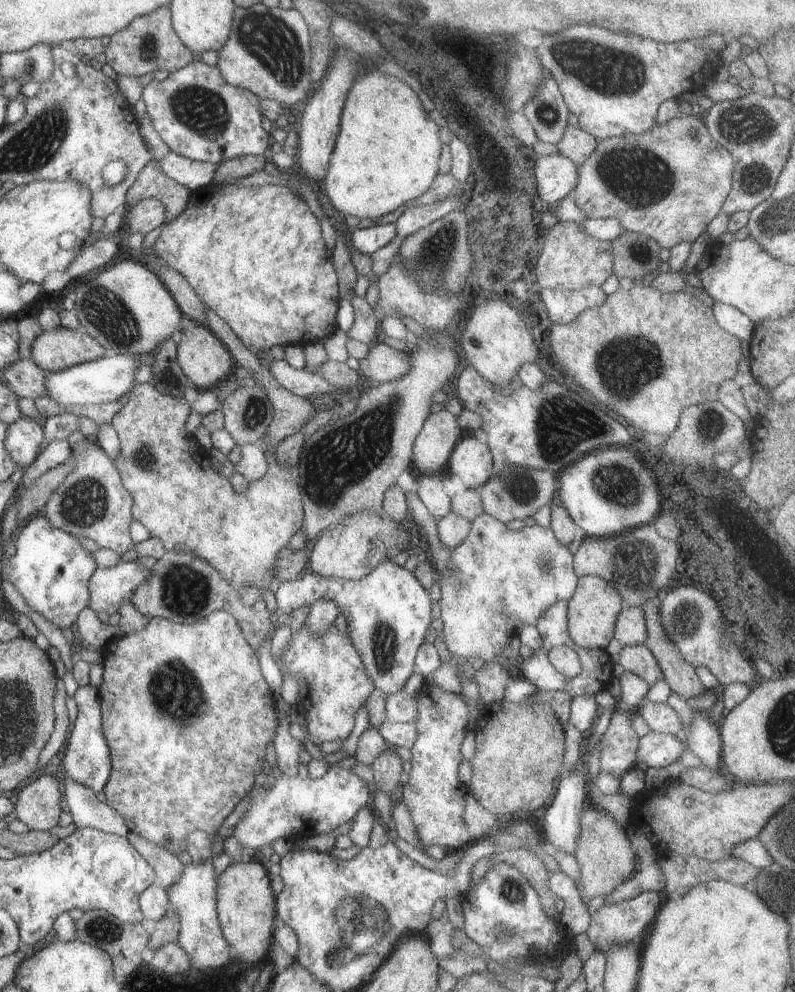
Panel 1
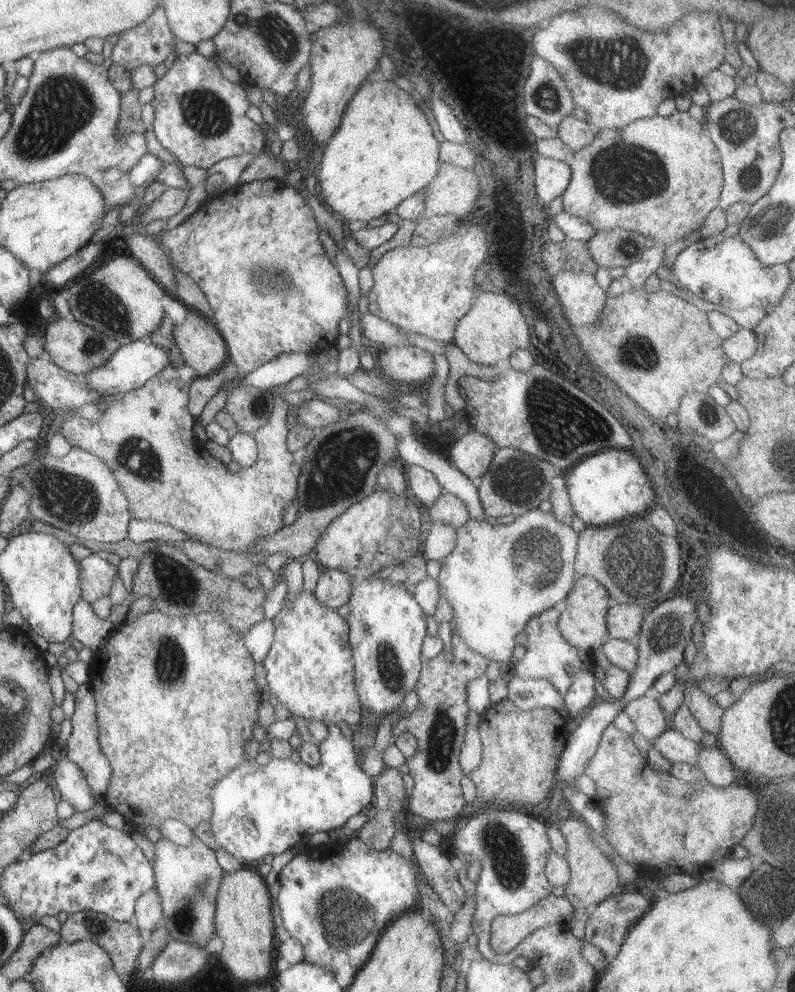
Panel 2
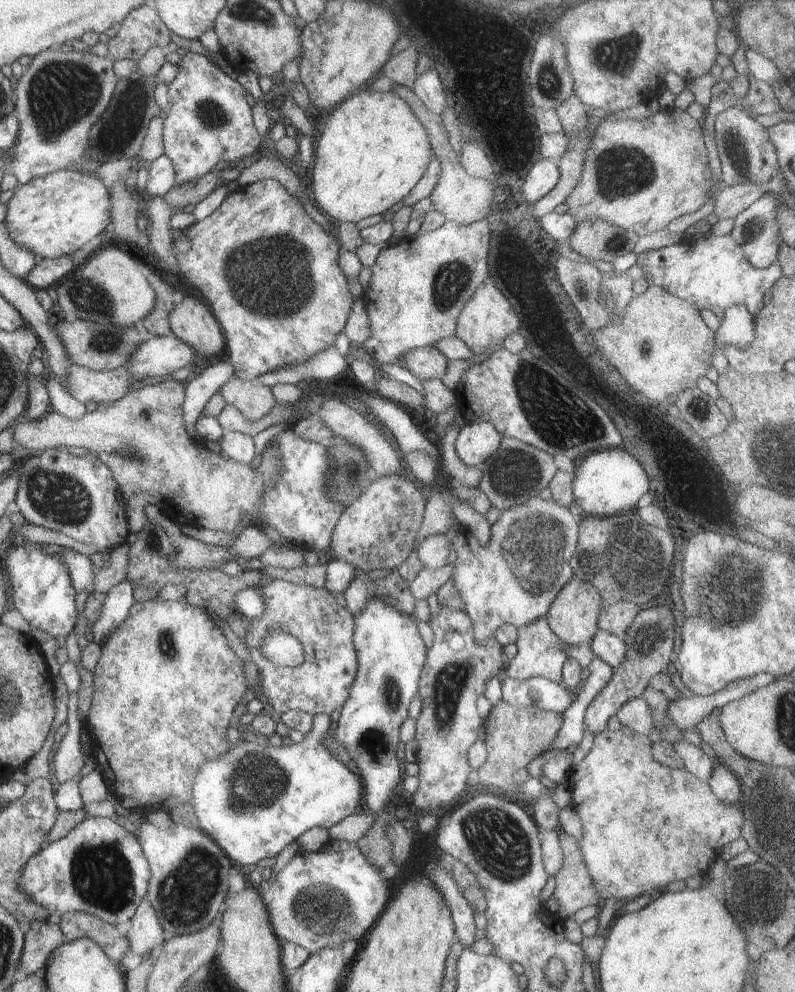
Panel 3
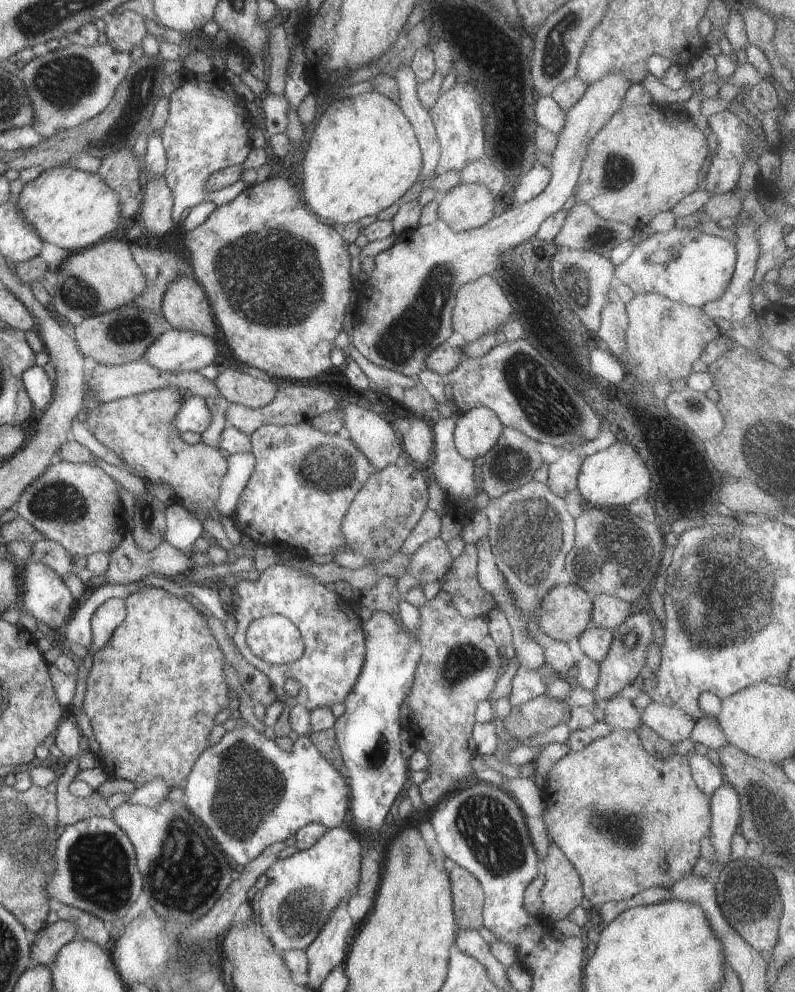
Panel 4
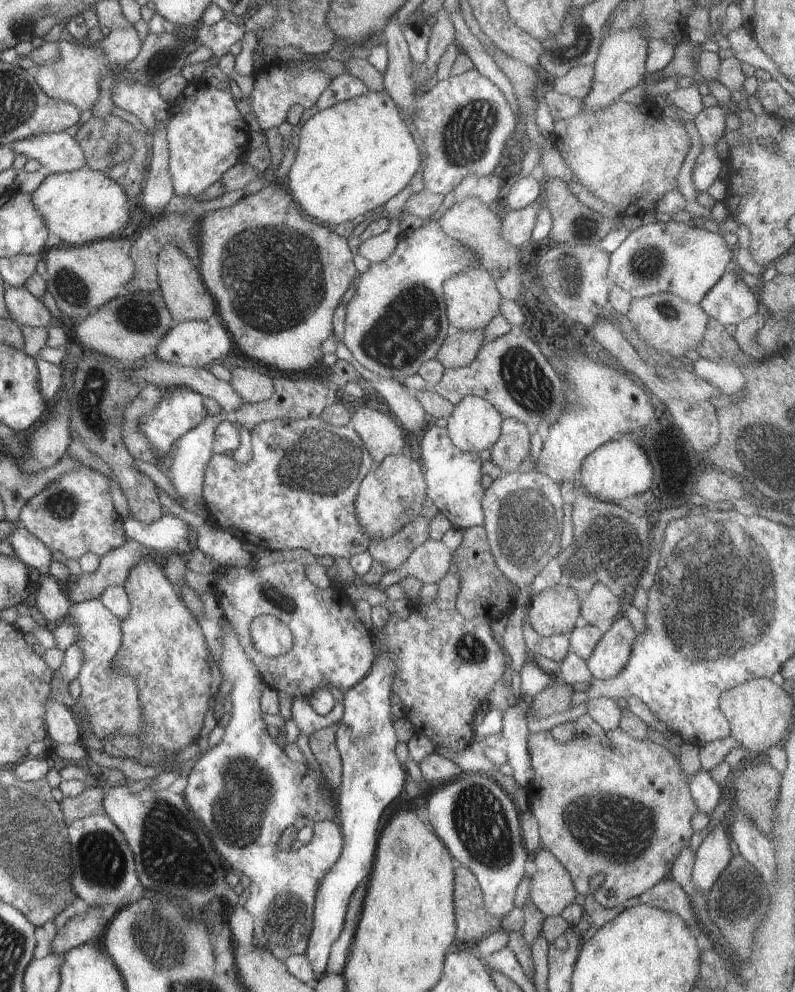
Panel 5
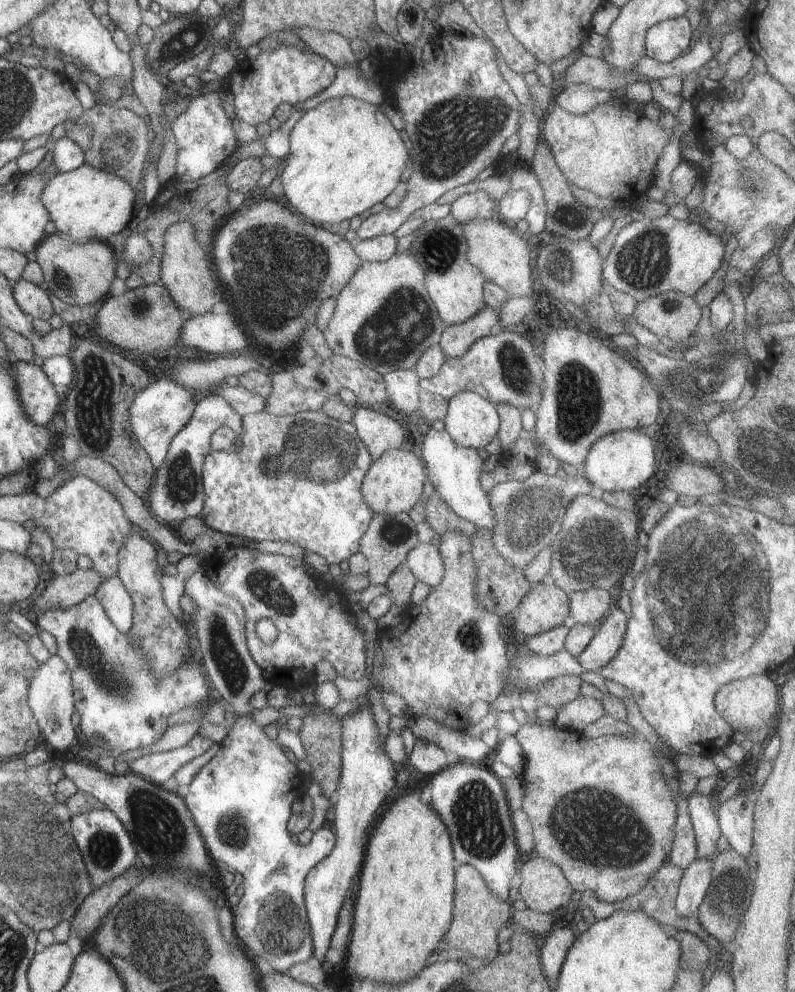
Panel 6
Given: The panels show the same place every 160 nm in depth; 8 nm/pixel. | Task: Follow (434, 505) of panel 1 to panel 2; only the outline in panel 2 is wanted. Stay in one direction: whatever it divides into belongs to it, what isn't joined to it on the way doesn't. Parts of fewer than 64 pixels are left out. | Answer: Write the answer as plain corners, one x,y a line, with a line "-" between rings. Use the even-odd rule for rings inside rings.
410,465
408,468
408,494
416,496
428,510
444,493
434,474
422,467

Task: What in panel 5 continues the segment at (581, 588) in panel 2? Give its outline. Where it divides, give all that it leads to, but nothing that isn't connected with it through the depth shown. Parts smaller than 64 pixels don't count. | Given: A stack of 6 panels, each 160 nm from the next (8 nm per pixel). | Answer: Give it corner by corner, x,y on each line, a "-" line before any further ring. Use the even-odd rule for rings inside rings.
561,583
532,596
528,622
543,637
570,634
581,623
581,601
576,593
571,585

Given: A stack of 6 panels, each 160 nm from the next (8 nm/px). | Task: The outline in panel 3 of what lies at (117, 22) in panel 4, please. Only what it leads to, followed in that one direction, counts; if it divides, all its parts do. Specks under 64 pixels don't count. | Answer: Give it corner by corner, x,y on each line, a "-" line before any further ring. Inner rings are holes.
149,2
135,8
121,22
118,34
107,44
109,57
115,60
139,60
151,48
165,48
170,44
170,29

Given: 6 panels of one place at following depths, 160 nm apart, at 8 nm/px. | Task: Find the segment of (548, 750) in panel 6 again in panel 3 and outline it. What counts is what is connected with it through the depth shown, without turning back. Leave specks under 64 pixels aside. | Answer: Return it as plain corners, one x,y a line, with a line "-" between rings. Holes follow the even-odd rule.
608,728
594,737
593,747
586,758
578,764
571,766
567,780
570,782
572,792
572,809
580,816
581,823
584,824
584,837
579,840
580,850
582,851
588,872
593,878
595,887
602,895
603,900
617,898
625,907
630,900
639,897
644,893
653,893
654,890
663,891
666,885
674,881
685,881
688,877
696,875
704,876
708,871
708,866
719,856
721,848
726,844
735,841
741,836
741,830
745,823
745,816
742,809
742,802
724,804
709,787
707,782
693,776
685,768
682,770
671,769
660,764
653,755
653,744
649,737
636,734
627,736
622,731
610,731

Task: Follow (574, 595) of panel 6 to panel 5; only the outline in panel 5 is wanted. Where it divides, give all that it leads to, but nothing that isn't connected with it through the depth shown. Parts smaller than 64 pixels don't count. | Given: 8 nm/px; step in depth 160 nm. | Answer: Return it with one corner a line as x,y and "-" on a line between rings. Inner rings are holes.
595,584
588,591
588,597
581,602
581,622
604,627
616,621
622,610
620,597
604,584

